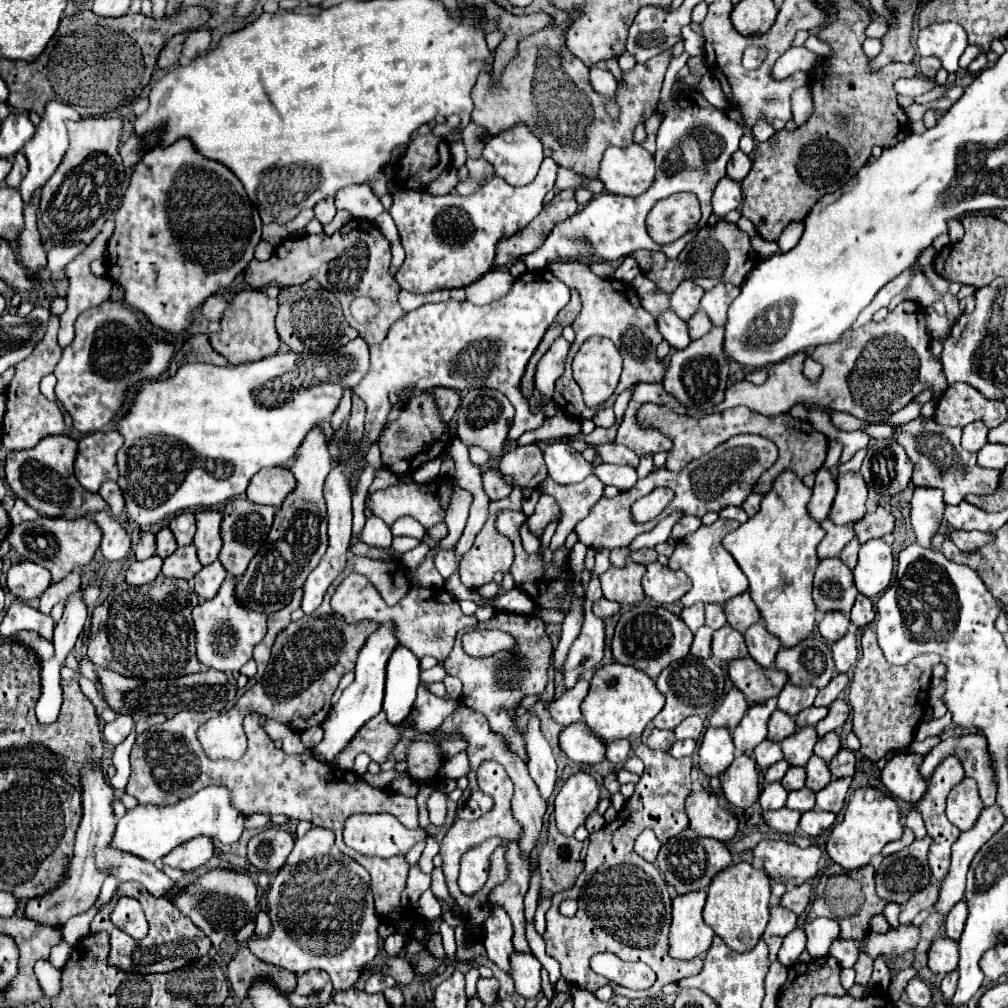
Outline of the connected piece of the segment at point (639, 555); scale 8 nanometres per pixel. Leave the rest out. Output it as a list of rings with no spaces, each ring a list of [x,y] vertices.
[[[644,548],[644,550],[636,550],[636,552],[632,552],[630,558],[632,558],[634,562],[638,562],[638,564],[650,564],[650,562],[656,562],[658,554],[656,554],[656,550],[652,550],[652,548],[648,548],[648,550]]]

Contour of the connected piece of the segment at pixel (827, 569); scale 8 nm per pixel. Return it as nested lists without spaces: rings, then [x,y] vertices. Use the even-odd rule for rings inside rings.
[[[826,558],[818,562],[812,590],[812,598],[818,610],[838,610],[850,614],[856,596],[858,590],[852,580],[852,570],[842,564],[840,558]]]

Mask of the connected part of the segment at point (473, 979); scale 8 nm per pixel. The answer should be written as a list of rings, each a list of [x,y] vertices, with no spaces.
[[[472,968],[468,974],[466,974],[466,996],[468,1000],[476,996],[476,982],[478,982],[480,974],[478,974],[478,968]]]

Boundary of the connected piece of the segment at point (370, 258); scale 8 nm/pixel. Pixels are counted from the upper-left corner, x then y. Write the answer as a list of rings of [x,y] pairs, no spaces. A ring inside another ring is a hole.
[[[354,218],[332,236],[320,232],[320,234],[304,234],[302,238],[282,240],[274,248],[274,254],[268,260],[260,262],[254,258],[248,264],[244,272],[244,282],[254,290],[262,290],[270,282],[276,282],[278,286],[294,286],[294,284],[304,284],[308,280],[316,280],[322,288],[338,296],[348,324],[352,324],[352,328],[356,328],[358,334],[372,346],[384,340],[388,328],[400,316],[406,314],[406,310],[402,310],[402,306],[398,304],[400,284],[390,274],[390,260],[392,260],[390,240],[380,232],[380,228],[370,220]],[[358,296],[370,296],[380,304],[380,314],[374,322],[358,324],[356,320],[352,320],[350,302]]]

